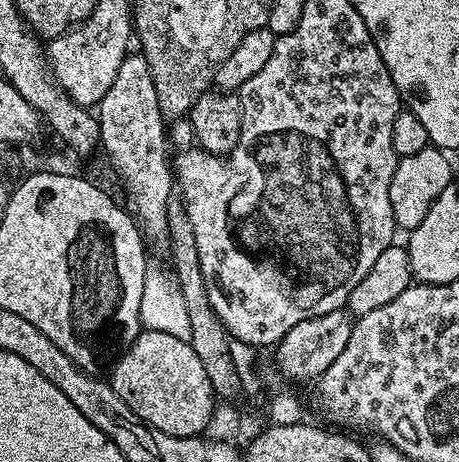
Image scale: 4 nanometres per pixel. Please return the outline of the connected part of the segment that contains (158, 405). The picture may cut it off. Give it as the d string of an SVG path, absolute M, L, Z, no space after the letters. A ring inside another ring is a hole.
M147 330L119 354L118 360L110 376L112 390L138 419L175 437L199 437L207 430L218 396L189 342L163 331Z

